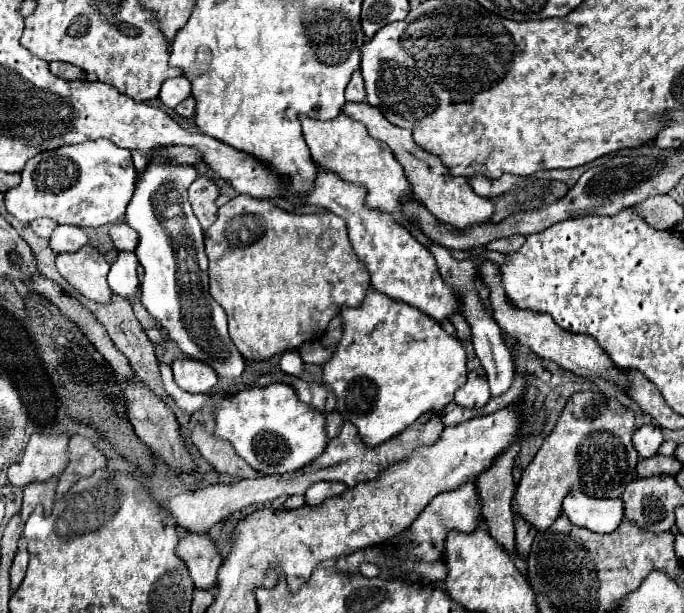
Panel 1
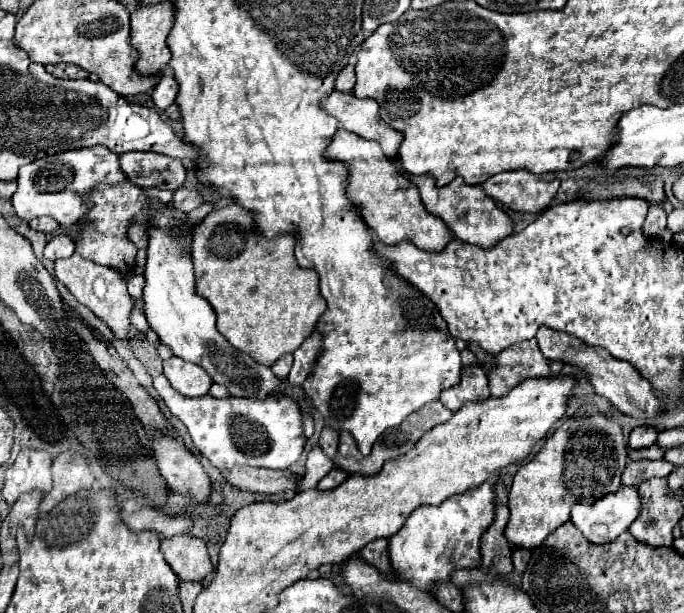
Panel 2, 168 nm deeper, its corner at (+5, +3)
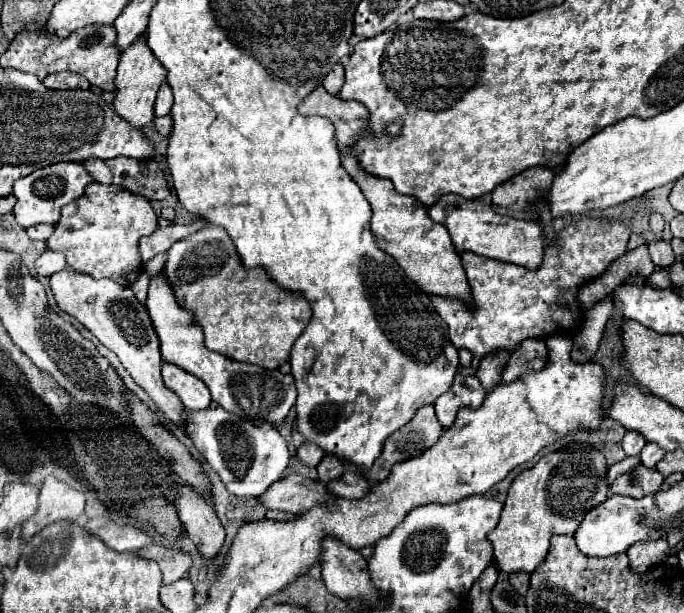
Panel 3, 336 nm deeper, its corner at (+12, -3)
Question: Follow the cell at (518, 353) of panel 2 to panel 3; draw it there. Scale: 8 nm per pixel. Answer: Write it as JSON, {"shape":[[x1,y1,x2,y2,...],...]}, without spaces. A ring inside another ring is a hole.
{"shape":[[528,338,512,352,510,362,502,372,502,384,514,382,528,370,542,370,548,358,546,342,542,338]]}

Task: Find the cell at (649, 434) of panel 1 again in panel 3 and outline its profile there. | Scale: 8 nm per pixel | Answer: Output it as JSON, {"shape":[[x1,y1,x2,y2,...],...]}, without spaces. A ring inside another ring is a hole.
{"shape":[[626,432,626,436,622,438,622,448,626,452,626,456,638,456,644,448,646,440,638,434,638,432]]}

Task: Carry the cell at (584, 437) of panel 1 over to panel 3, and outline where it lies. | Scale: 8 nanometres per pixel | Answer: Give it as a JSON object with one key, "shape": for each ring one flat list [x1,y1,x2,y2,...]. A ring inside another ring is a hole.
{"shape":[[568,450,540,458,534,468,524,470,510,486,498,526,488,534,494,548,498,572,532,574,548,554,554,534,572,536,586,512,606,500,606,460,598,450]]}

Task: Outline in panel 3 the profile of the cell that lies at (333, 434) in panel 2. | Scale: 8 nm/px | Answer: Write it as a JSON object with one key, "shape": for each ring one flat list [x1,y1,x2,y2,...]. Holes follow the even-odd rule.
{"shape":[[324,456,322,462,318,464,318,478,322,484,328,484,344,474,344,464,336,456]]}

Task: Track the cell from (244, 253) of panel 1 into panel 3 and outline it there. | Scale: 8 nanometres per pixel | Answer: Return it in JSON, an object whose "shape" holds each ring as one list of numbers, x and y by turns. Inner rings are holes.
{"shape":[[204,226,202,230,192,234,192,238,176,242,176,246,168,250,164,278,168,280,176,302,184,310,192,312,194,322,202,328,206,348,238,362,256,364,270,370,278,368,280,364,288,362,292,344,304,332,306,324,312,318,310,304,302,296,286,294,284,290,280,290,274,282,266,278,264,270,244,270,232,240,228,238,226,230,220,230,220,226]]}

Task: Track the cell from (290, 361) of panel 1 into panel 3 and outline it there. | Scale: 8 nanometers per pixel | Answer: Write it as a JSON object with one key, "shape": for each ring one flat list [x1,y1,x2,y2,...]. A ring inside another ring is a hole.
{"shape":[[162,274,150,280,150,290,148,290,148,300,146,300,150,318,156,326,158,338,160,338,160,350,162,350,162,358,170,364,176,364,178,368,198,376,212,394,212,400,218,402,224,410,236,414,236,416,244,416,244,420,250,420,254,426,258,424,272,424,278,426,288,410,295,405,296,388,294,388,294,378,290,374,282,374,280,370,266,370,254,364,244,364,244,362,236,362,230,358,222,358,222,354,210,352,204,346,204,334,200,330,200,326,196,326,192,322,192,314,188,314,186,310,180,310,180,306,176,306,174,294,168,286,168,282,164,282]]}

